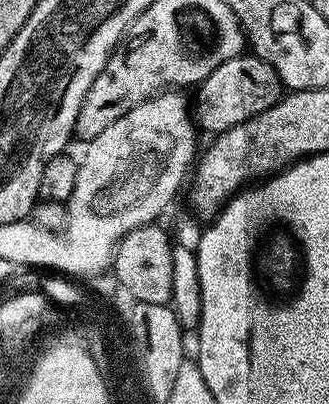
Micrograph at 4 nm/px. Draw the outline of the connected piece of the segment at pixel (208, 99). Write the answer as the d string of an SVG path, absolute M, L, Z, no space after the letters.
M244 55L221 63L217 71L199 82L197 92L193 97L193 116L198 128L218 135L273 107L284 96L285 86L269 63L254 55Z

